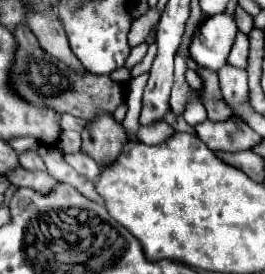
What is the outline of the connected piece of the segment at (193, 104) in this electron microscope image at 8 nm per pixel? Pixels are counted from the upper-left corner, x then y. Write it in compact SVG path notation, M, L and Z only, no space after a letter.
M193 99L193 101L187 103L183 117L189 125L194 127L196 124L207 119L207 112L202 103Z

